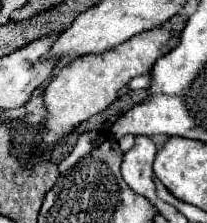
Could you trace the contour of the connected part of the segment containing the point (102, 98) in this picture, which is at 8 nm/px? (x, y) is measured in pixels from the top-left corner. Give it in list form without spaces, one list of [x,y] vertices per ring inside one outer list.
[[[153,27],[127,39],[125,43],[117,45],[111,51],[97,55],[81,55],[71,63],[67,63],[45,89],[45,105],[49,115],[45,117],[47,135],[43,133],[41,147],[53,147],[63,135],[73,131],[75,125],[107,109],[117,99],[119,89],[125,87],[131,77],[149,73],[153,63],[171,51],[169,47],[171,39],[173,39],[171,31],[163,27]]]

